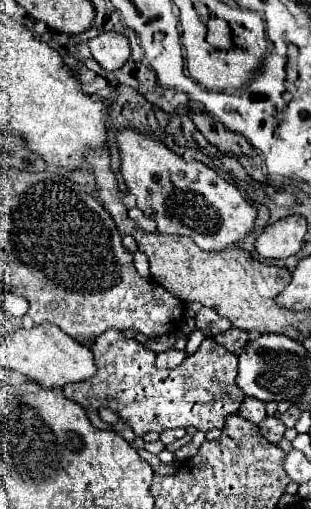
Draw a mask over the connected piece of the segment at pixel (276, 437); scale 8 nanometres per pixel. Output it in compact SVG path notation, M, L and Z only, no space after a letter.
M266 416L266 418L258 424L258 428L260 428L262 436L264 436L268 442L272 442L272 444L278 444L278 442L282 440L282 436L284 436L284 430L286 430L286 426L282 426L282 420L280 420L278 416Z

